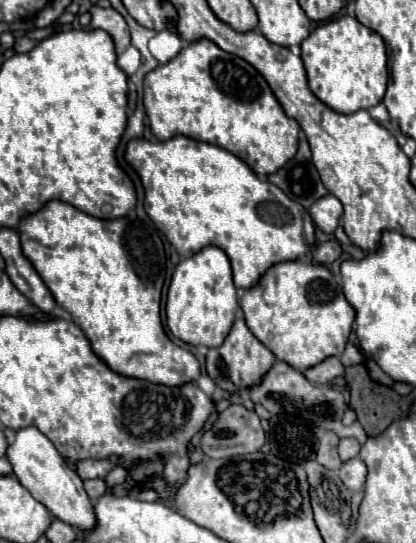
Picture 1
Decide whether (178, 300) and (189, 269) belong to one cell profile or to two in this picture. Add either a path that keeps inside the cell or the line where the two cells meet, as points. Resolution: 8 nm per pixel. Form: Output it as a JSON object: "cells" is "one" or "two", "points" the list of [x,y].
{"cells":"one","points":[[183,295],[188,280]]}

